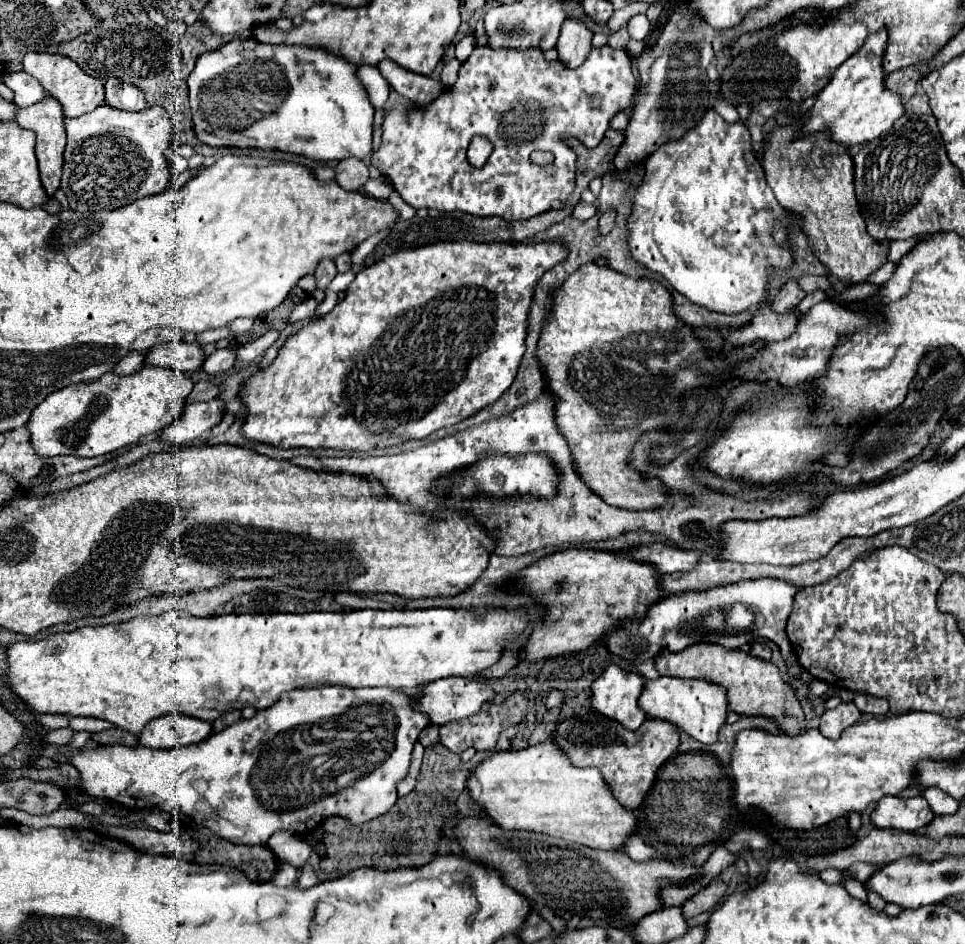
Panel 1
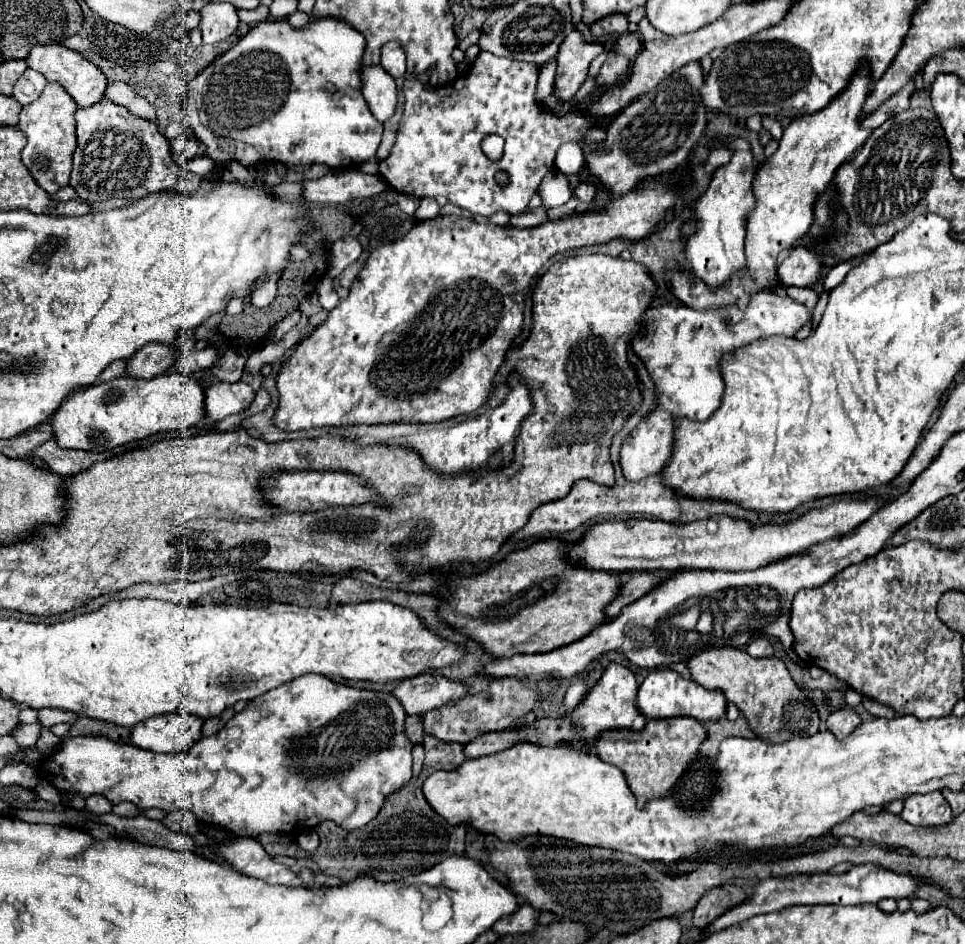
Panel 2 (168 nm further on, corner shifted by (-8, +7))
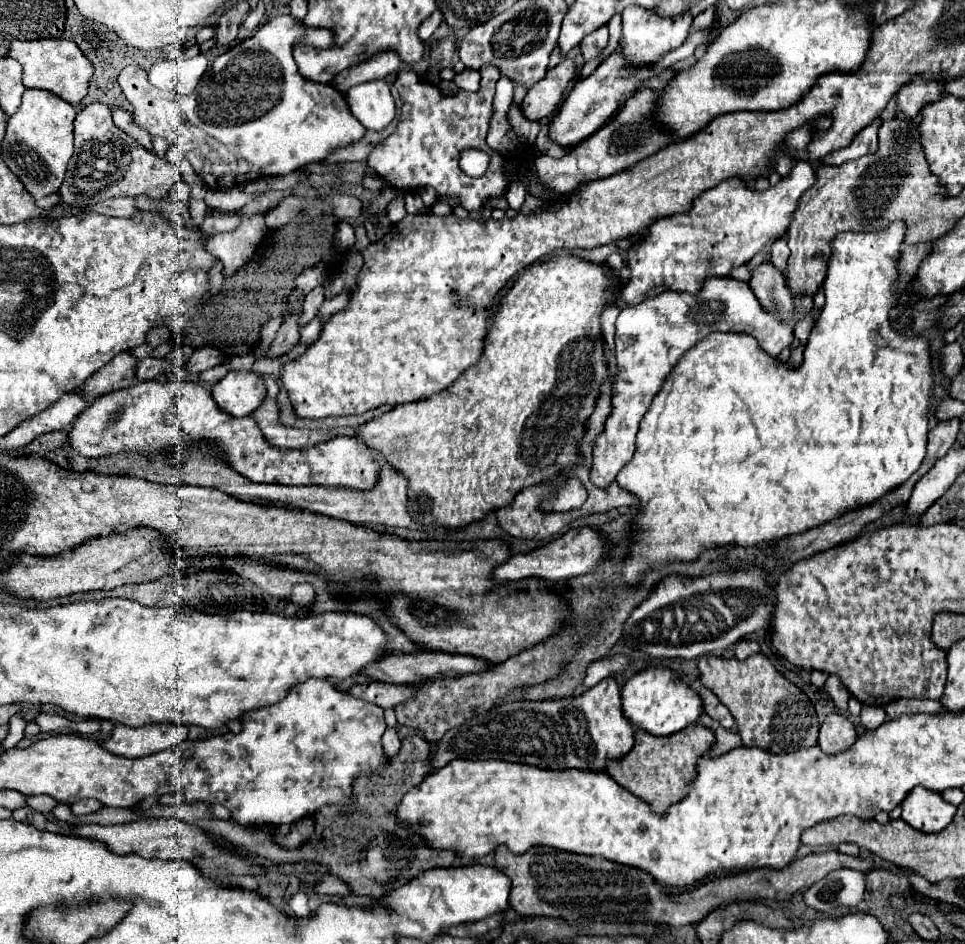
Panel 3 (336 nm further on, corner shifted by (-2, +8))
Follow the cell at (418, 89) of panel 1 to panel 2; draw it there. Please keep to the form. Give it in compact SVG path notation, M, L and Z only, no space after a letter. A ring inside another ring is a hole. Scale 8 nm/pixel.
M389 41L385 47L381 47L381 67L391 75L391 77L403 77L405 75L405 51L401 43Z

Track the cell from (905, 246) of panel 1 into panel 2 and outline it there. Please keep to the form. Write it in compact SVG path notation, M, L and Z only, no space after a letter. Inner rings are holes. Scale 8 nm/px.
M857 257L857 259L853 259L853 261L839 263L839 265L831 267L831 269L825 273L825 277L823 277L823 291L831 291L833 287L837 287L837 285L843 281L843 277L849 273L849 269L855 267L855 265L859 265L861 259L863 259L863 257Z

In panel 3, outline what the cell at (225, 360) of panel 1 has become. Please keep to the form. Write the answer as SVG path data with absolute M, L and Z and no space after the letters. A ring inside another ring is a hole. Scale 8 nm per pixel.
M145 358L139 360L137 366L137 380L153 380L155 376L163 374L169 370L169 360L167 358Z

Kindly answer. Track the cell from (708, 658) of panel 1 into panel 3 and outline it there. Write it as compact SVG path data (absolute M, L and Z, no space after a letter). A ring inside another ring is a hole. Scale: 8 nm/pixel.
M753 654L745 662L737 658L703 656L697 668L701 684L713 690L731 710L745 746L759 746L767 752L791 752L799 748L799 742L807 746L817 744L819 722L813 704L803 690L775 670L765 654Z

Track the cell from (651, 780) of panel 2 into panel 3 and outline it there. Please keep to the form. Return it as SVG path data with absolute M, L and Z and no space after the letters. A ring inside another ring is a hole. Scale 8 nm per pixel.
M691 724L671 736L653 736L645 730L635 732L635 746L617 760L607 760L607 774L627 788L631 794L645 800L655 814L663 814L673 802L681 800L695 778L695 764L703 752L715 742L709 728Z

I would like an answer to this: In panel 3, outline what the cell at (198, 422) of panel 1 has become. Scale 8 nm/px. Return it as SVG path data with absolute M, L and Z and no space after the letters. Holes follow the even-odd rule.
M229 372L213 386L211 394L219 410L231 416L249 416L263 402L265 384L255 372Z

